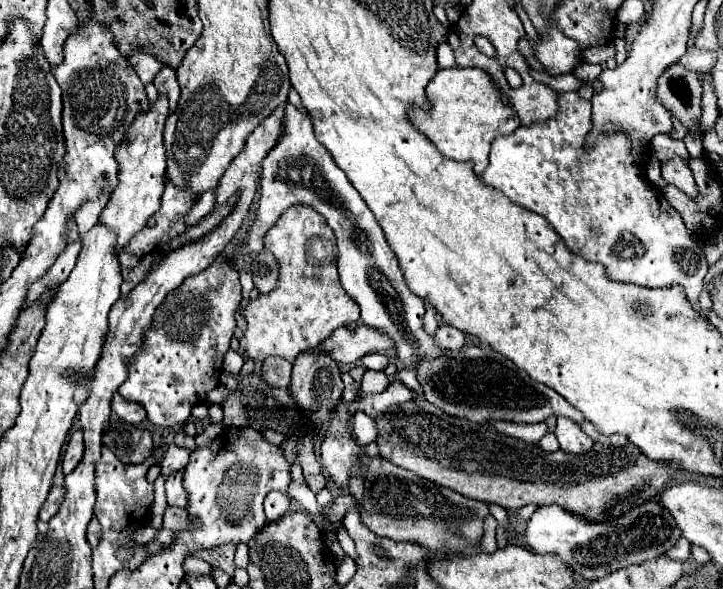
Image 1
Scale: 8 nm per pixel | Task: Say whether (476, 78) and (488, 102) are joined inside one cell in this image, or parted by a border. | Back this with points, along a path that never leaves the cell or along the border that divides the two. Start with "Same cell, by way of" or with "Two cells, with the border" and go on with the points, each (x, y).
Same cell, by way of (488, 91)

